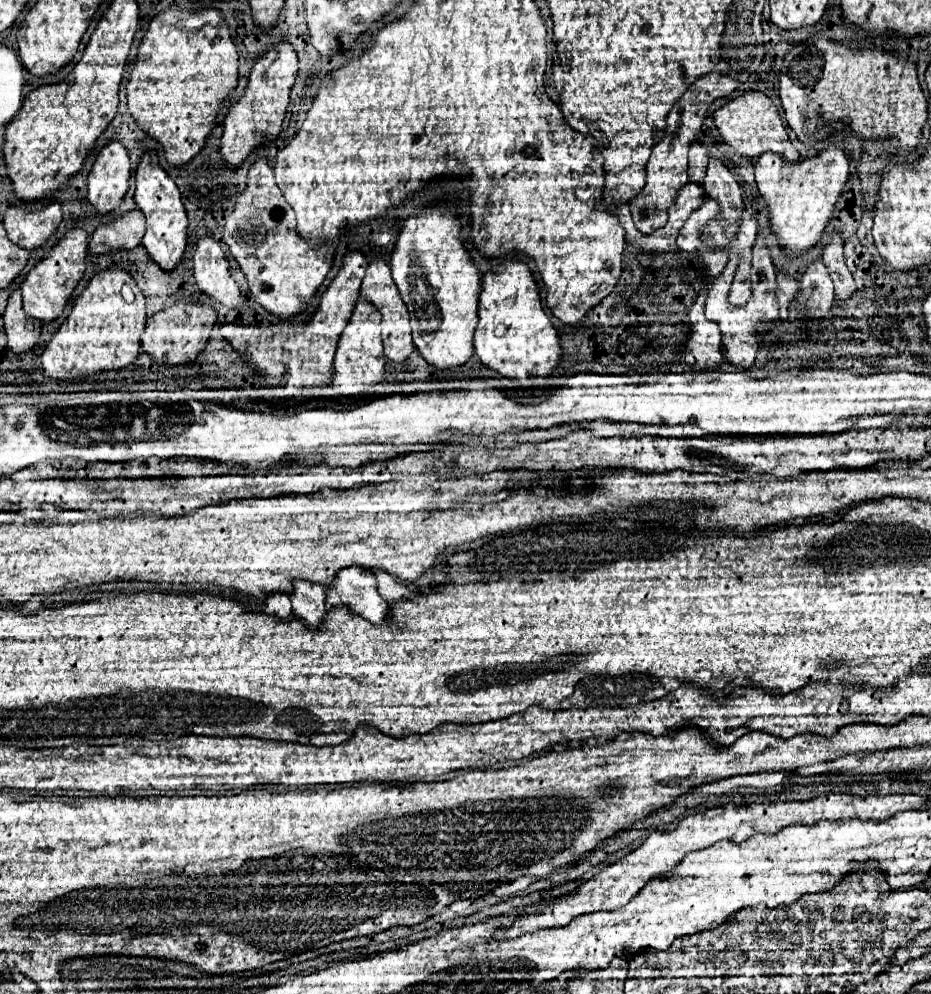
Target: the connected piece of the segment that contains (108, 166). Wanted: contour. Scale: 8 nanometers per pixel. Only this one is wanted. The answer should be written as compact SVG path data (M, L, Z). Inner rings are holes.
M109 142L99 150L87 176L87 200L97 208L97 212L107 214L119 206L129 188L129 170L127 150L119 142Z

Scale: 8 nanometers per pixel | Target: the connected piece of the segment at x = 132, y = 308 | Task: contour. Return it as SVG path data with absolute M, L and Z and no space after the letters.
M113 264L107 270L95 272L81 296L73 300L71 314L65 318L61 328L53 332L51 342L41 354L45 374L55 380L69 380L133 366L141 348L139 338L145 320L145 296L127 270Z

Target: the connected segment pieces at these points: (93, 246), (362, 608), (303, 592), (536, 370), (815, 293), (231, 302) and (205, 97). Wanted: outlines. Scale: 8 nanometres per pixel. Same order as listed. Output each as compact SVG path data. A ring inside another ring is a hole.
M129 210L111 222L101 222L91 240L89 250L91 254L105 254L119 248L135 248L145 234L145 216L139 210Z
M359 566L343 568L333 584L327 586L329 606L347 606L351 612L367 618L369 622L383 626L387 624L389 604L377 590L375 574L365 572Z
M305 580L293 582L293 592L289 594L293 604L293 614L305 620L309 626L319 628L325 620L327 604L325 604L325 586Z
M503 258L497 262L493 272L483 274L483 290L479 294L477 314L479 314L479 324L475 330L475 354L479 356L479 360L485 366L497 370L501 376L511 376L511 378L553 374L553 370L561 358L557 330L553 328L549 316L543 310L537 282L533 278L533 272L529 270L529 266L523 260Z
M821 258L811 262L801 278L801 298L791 304L789 318L829 318L833 306L833 282Z
M203 236L197 240L193 256L193 272L199 290L219 300L219 304L237 310L245 306L239 286L231 276L229 260L221 244L211 236Z
M171 4L151 18L127 84L127 106L139 128L163 144L169 164L183 166L203 148L217 118L219 104L237 86L237 60L239 56L229 34L229 26L217 8L205 6L199 10L187 10L179 4Z

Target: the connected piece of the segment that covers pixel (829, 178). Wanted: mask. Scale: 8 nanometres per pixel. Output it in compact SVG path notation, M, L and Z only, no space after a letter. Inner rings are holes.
M833 142L827 150L819 152L813 158L803 158L797 162L787 162L775 152L765 152L755 162L755 182L759 194L767 202L771 228L779 238L779 246L791 254L799 254L815 246L821 238L825 224L829 222L835 202L843 190L843 184L849 176L849 158Z

